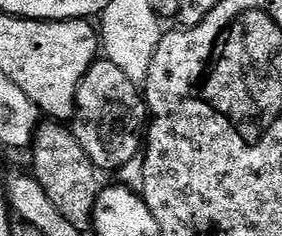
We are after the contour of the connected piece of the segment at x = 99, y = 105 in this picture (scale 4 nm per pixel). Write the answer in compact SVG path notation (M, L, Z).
M97 60L85 72L75 97L75 117L73 129L85 156L93 160L100 172L118 172L129 160L140 157L145 146L145 127L149 115L145 94L142 89L117 64L106 60Z

